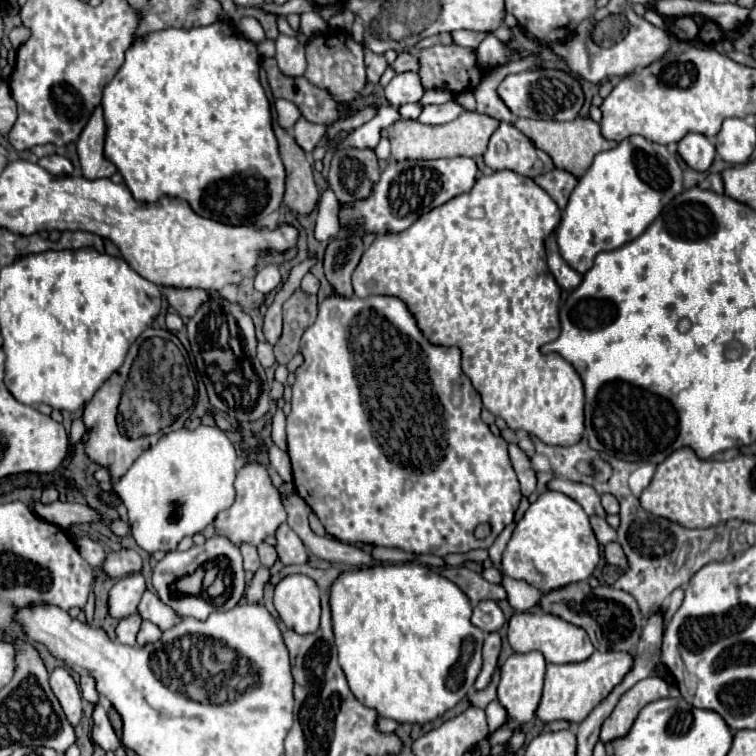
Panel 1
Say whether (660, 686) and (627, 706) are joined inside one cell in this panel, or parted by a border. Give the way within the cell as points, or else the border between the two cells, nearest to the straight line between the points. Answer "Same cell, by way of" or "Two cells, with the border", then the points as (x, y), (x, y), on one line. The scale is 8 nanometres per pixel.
Same cell, by way of (639, 687)

